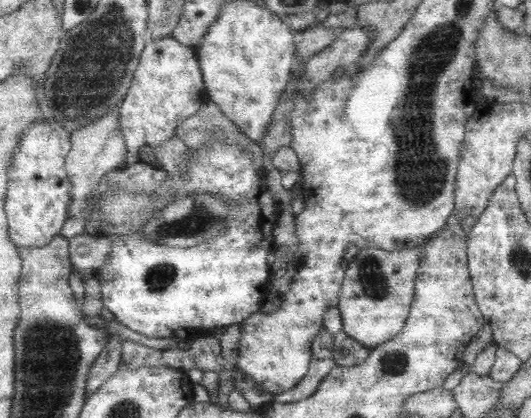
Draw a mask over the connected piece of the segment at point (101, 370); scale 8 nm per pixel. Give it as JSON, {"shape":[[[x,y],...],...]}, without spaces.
{"shape":[[[110,335],[110,340],[104,351],[94,361],[87,376],[85,398],[88,399],[112,374],[116,373],[121,364],[121,352],[124,340],[121,337]]]}

